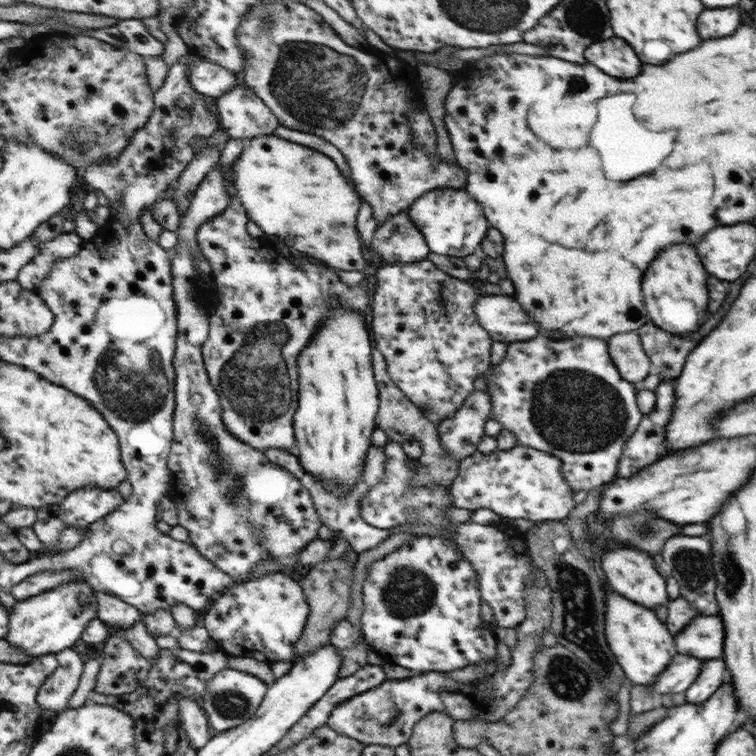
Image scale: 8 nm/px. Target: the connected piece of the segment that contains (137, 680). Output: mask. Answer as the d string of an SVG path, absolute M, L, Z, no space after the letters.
M110 636L100 654L102 670L96 682L97 692L121 696L129 694L147 679L152 661L120 636Z

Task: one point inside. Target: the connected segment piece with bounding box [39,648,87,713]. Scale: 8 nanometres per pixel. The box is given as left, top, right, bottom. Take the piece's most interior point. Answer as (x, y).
(56, 694)

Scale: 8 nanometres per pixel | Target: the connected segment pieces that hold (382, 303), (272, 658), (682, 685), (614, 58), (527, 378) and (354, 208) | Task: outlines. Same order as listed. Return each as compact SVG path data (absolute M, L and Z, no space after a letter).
M427 258L418 262L393 262L387 263L386 266L379 267L375 273L377 285L375 285L374 294L372 295L372 334L375 335L376 349L385 358L387 362L387 374L389 378L417 407L423 411L423 415L436 425L446 417L455 413L460 406L464 404L472 393L474 393L474 380L484 374L490 366L490 344L492 344L491 334L484 331L484 328L478 324L478 319L474 315L474 301L476 292L472 290L470 284L466 281L448 276L442 272L433 262Z
M280 571L263 576L260 580L232 585L216 598L216 602L205 616L205 626L220 649L230 655L257 658L267 663L292 663L295 657L295 646L309 625L312 609L302 582L290 574Z
M678 652L668 669L647 687L658 696L685 692L702 673L704 665L706 665L706 659L694 658Z
M612 37L591 45L586 50L586 59L588 63L600 66L600 70L616 78L632 78L638 76L642 70L642 62L632 46L628 46L620 38Z
M536 336L534 340L510 343L508 344L506 356L502 358L502 361L497 366L492 368L492 372L486 378L485 392L488 393L492 403L492 415L489 416L489 419L497 420L504 430L512 432L516 437L517 446L532 448L560 459L561 473L574 493L579 490L590 492L607 482L611 482L617 476L619 459L623 457L626 442L638 428L644 415L637 403L638 390L635 389L634 384L623 378L622 373L618 370L614 360L611 358L610 348L606 346L604 340L598 340L598 338L582 338L582 336L576 336L576 338L570 338L570 340L556 342L556 340L548 340L544 336Z
M278 134L262 135L246 142L239 160L234 163L234 172L237 196L248 209L251 220L257 222L266 234L285 238L290 247L340 270L361 271L368 264L365 242L360 238L358 229L362 199L352 179L343 174L331 156L310 146L280 138Z

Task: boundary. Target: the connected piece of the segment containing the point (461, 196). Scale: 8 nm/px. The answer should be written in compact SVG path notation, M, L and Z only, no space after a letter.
M464 188L431 190L414 201L408 212L416 226L420 230L424 230L424 234L428 234L427 245L432 246L432 253L442 256L464 258L464 256L472 254L480 246L480 242L484 240L488 232L488 219L483 213L483 207Z

